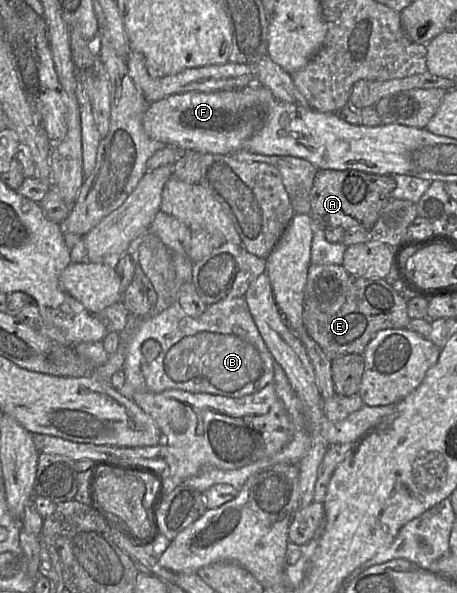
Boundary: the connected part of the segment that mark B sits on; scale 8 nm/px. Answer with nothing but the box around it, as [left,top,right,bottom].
[118,297,274,400]

